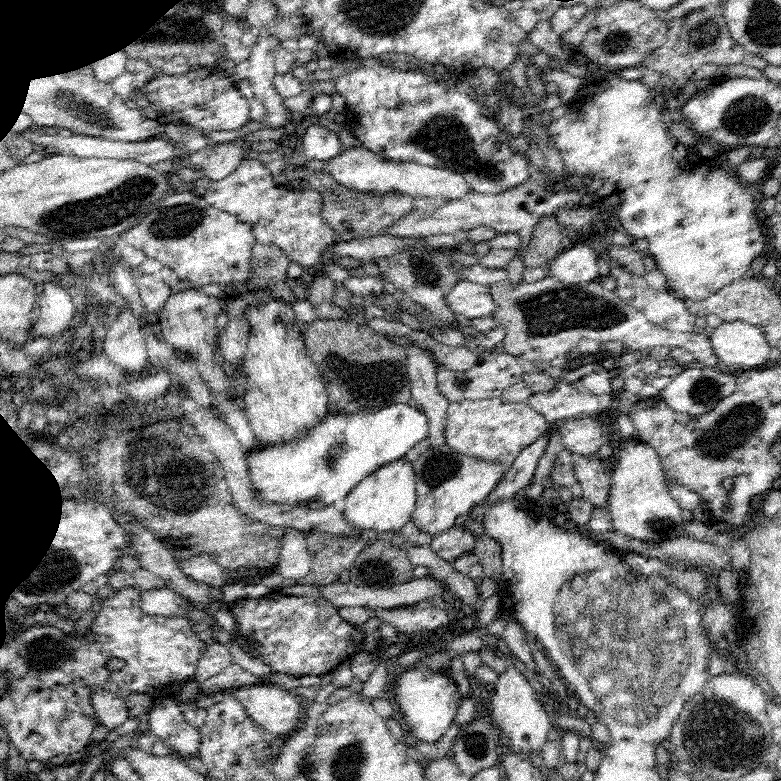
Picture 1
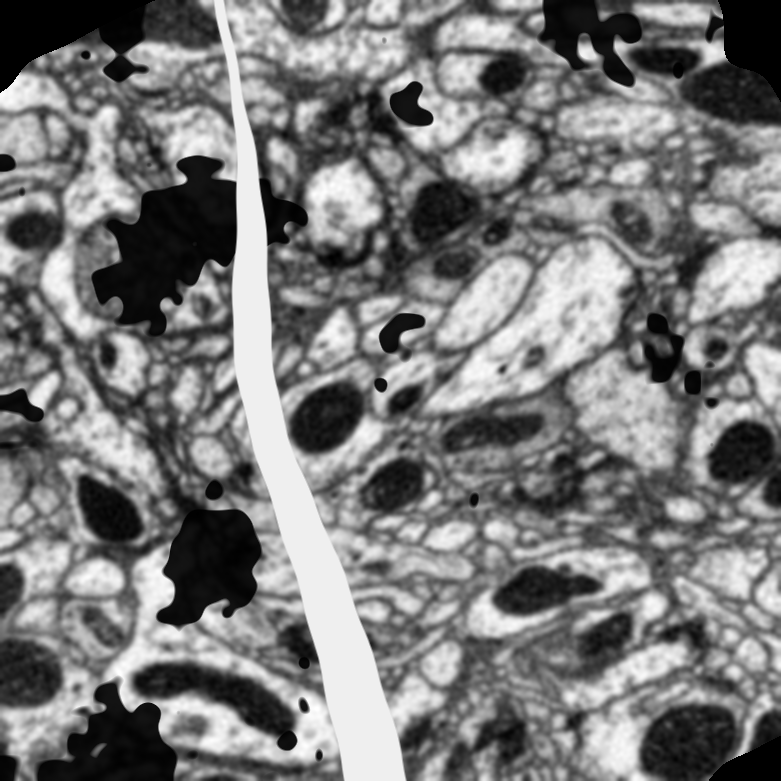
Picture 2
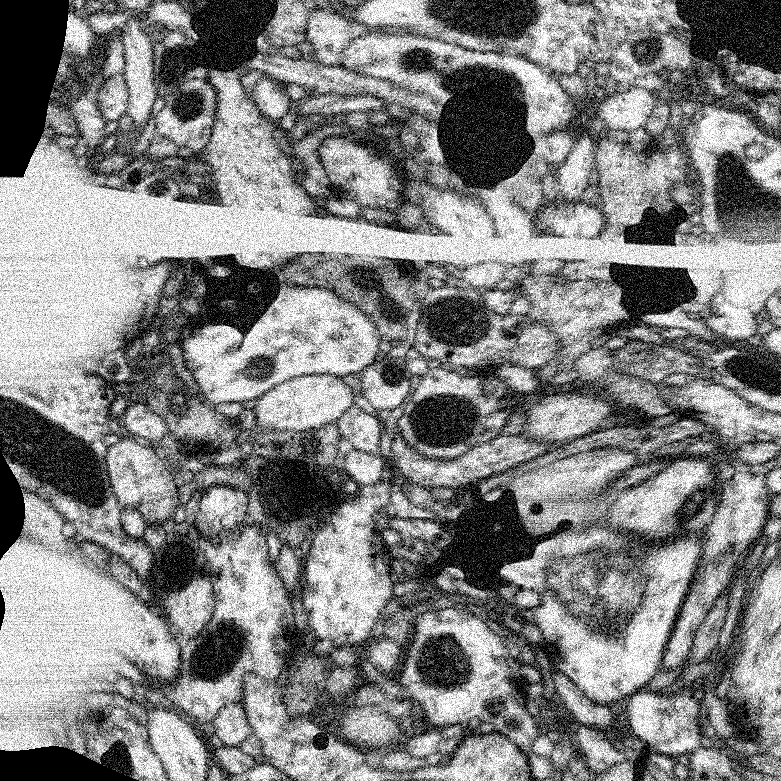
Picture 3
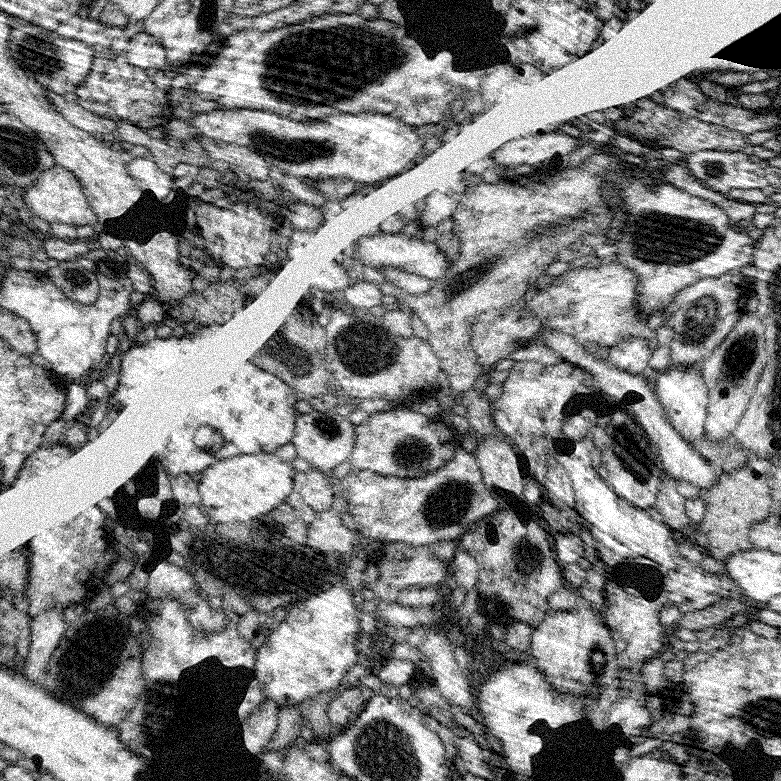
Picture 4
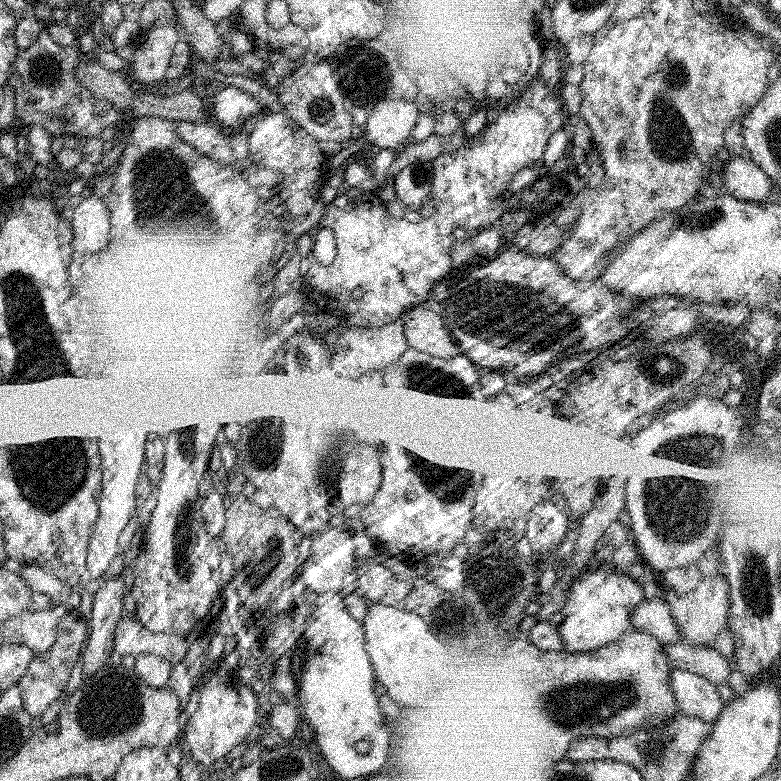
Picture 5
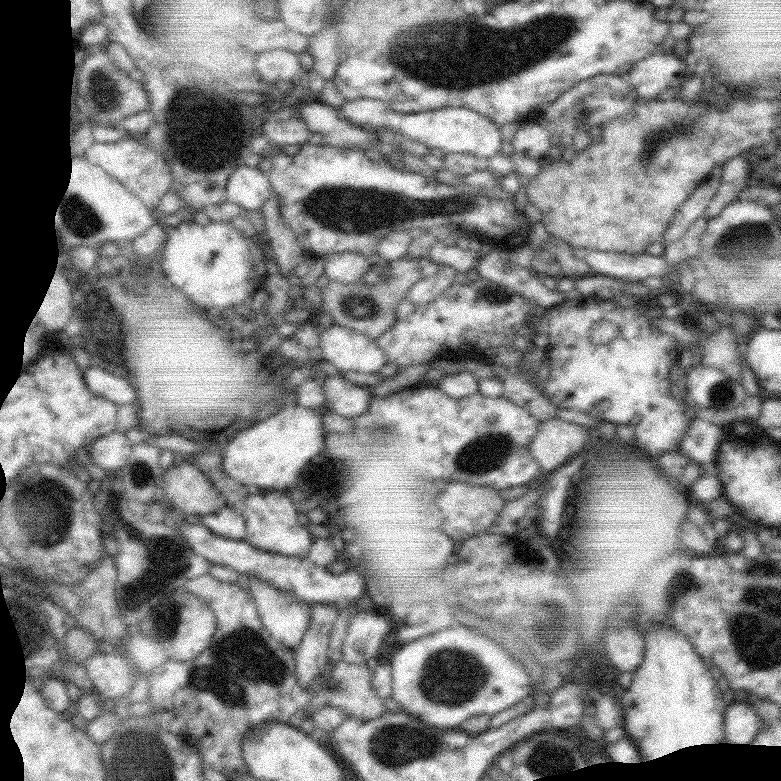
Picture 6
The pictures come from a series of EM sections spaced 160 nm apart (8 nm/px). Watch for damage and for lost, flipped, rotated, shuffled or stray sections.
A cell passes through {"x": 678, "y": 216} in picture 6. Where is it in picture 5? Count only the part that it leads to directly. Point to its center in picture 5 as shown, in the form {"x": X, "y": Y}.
{"x": 208, "y": 139}

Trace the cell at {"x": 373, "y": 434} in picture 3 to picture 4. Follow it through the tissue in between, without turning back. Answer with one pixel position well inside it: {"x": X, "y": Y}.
{"x": 313, "y": 487}

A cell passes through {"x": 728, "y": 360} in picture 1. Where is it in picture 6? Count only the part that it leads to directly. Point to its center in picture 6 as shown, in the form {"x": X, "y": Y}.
{"x": 774, "y": 357}

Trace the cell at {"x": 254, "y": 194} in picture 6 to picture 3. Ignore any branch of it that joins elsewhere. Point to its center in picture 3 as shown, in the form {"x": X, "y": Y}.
{"x": 270, "y": 100}

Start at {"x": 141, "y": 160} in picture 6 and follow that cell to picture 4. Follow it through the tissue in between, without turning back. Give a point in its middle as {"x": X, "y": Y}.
{"x": 62, "y": 200}

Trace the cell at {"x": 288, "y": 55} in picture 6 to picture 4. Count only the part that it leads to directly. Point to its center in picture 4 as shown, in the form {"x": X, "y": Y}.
{"x": 142, "y": 53}

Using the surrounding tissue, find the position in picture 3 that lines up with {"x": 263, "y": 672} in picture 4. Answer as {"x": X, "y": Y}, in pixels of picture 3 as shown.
{"x": 301, "y": 613}

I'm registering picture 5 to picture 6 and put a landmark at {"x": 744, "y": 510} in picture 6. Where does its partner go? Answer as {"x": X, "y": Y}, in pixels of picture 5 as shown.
{"x": 534, "y": 179}

